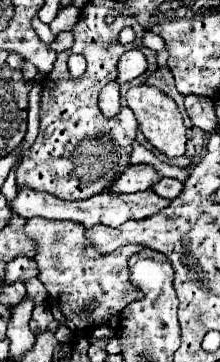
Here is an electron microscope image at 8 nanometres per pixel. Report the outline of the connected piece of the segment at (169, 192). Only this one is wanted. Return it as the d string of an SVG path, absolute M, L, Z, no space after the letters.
M162 178L162 180L158 180L158 182L152 186L152 190L154 190L158 196L168 198L168 200L174 200L174 198L182 192L182 188L184 188L184 184L182 184L180 180L174 180L174 178Z

